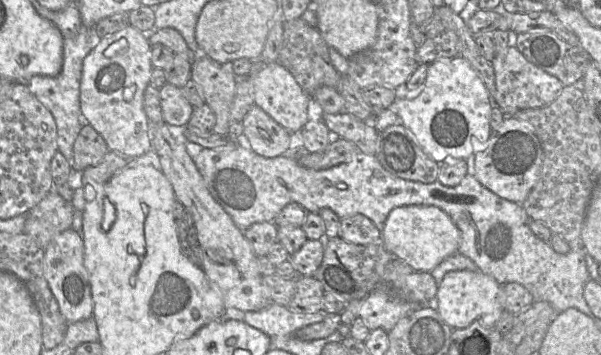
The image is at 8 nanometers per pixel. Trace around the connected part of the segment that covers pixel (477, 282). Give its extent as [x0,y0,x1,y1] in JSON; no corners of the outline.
[434,270,504,329]

